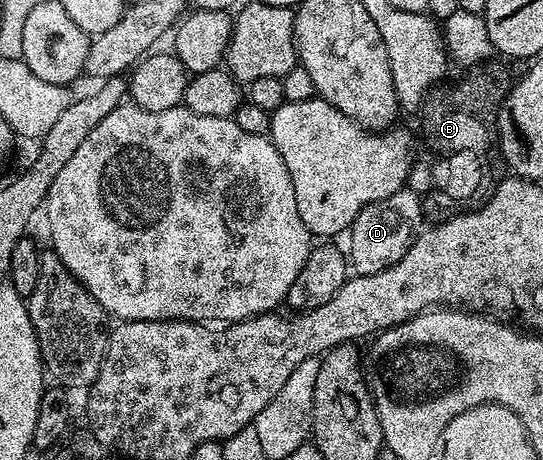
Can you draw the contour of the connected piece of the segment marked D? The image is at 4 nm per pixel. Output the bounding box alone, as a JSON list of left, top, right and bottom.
[350,187,422,276]

